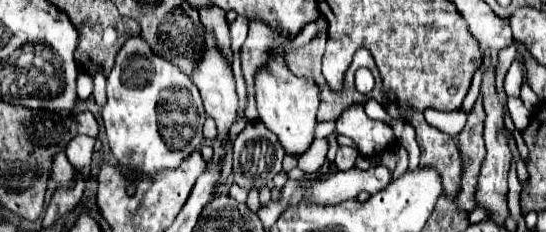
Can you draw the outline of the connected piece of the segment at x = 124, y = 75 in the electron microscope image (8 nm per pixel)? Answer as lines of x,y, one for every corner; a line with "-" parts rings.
131,36
119,50
115,58
115,66
107,76
105,92
107,92
107,102
101,108
101,116
103,116
109,148
117,158
119,166
135,174
173,170
181,164
185,156
189,156
193,150
199,150
199,146
203,144
201,130
205,122
205,110
197,86
175,64
171,64
163,56
155,56
155,52
149,48
149,44
145,44
141,36

